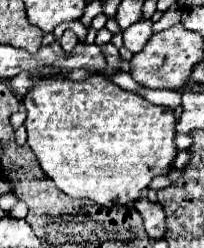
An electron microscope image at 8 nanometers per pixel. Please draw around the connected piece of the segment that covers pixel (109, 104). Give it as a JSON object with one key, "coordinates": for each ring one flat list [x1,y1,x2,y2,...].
{"coordinates":[[90,75,74,83,68,79,40,79,24,97,24,105,28,109,24,123,28,129,28,145,38,157,42,171,60,191,76,199,86,197,102,207,134,203,144,197,144,189,150,187,156,175,166,175,172,169,172,161,178,153,174,143,178,119,174,111,120,89,104,75]]}

